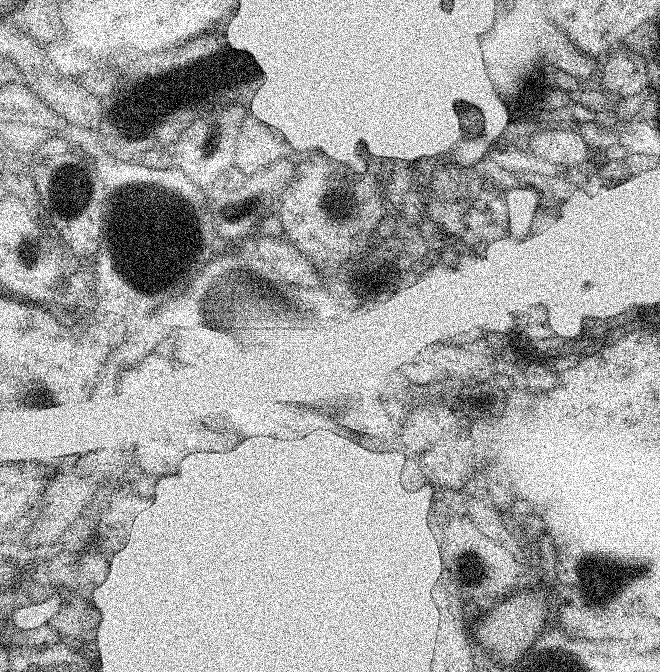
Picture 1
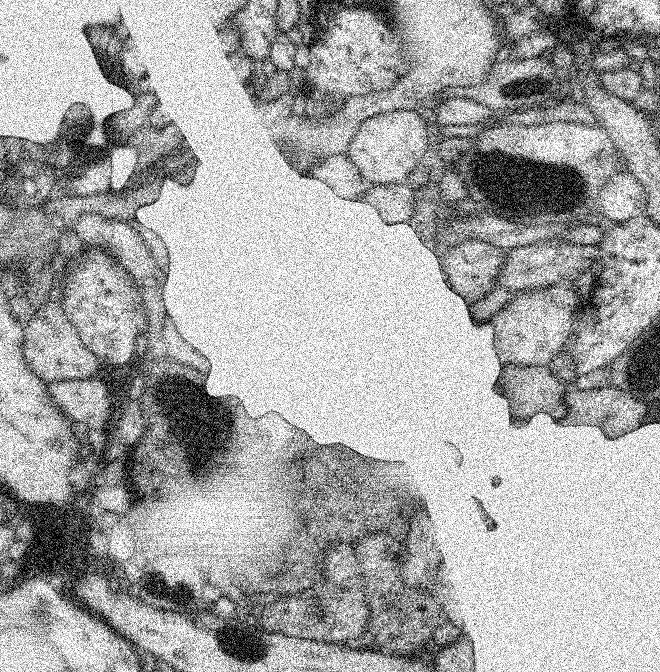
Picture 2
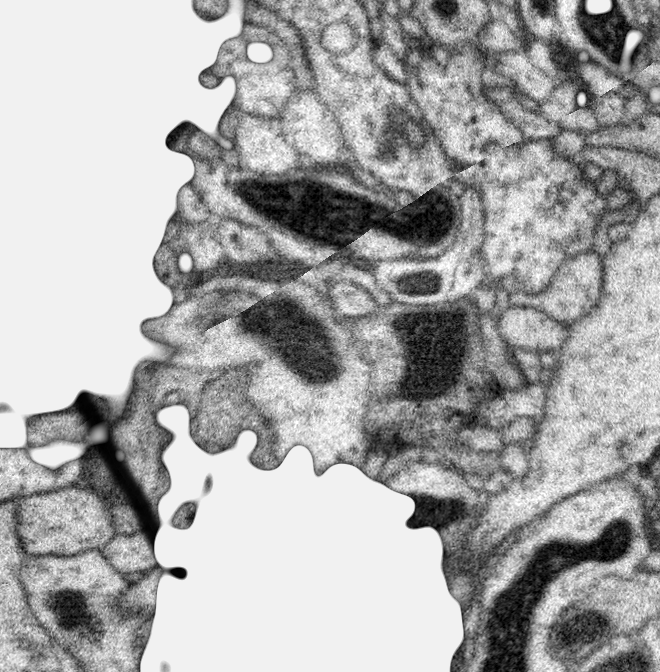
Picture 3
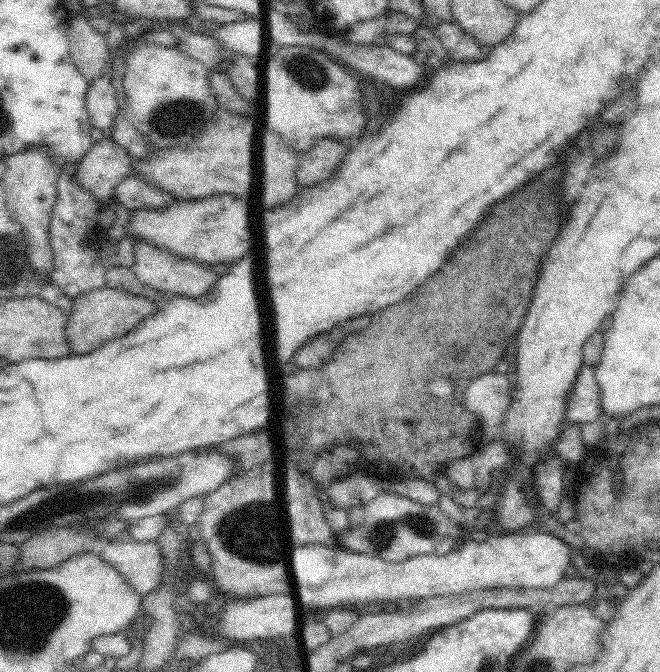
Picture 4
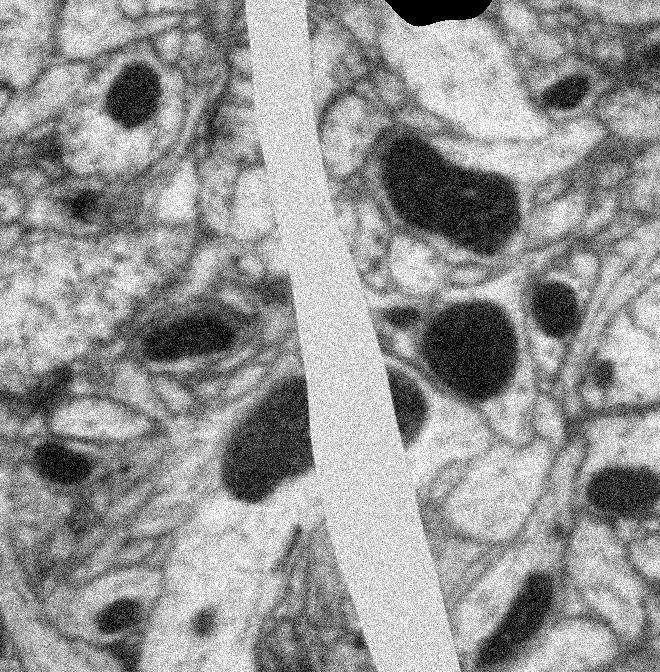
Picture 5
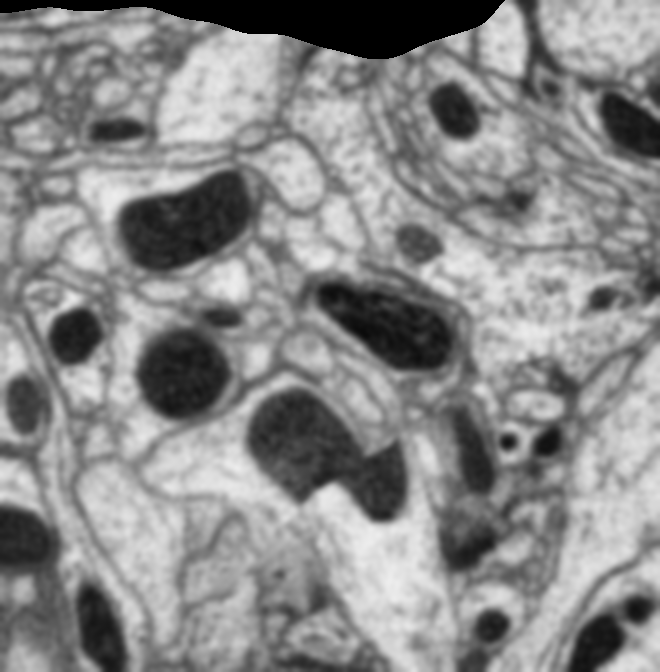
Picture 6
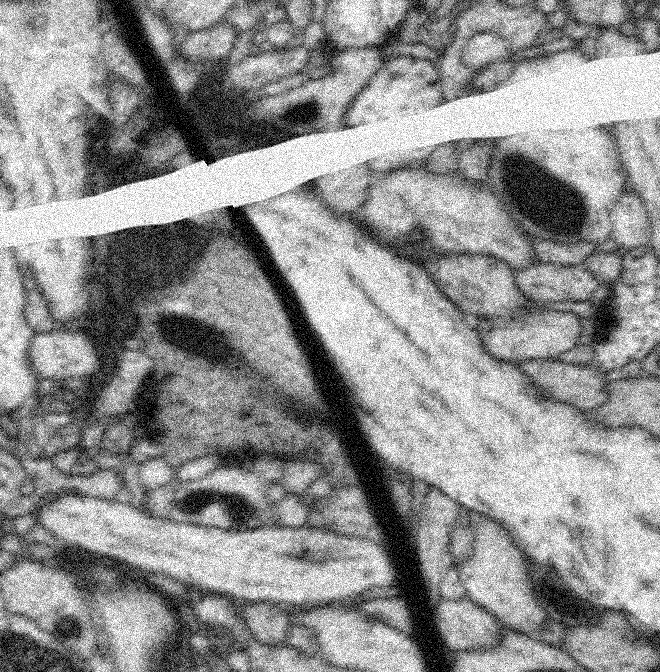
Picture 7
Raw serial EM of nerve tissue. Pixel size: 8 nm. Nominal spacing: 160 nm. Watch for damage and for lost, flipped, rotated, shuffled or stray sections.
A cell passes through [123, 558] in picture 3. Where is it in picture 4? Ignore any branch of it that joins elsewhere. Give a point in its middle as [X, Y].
[139, 562]

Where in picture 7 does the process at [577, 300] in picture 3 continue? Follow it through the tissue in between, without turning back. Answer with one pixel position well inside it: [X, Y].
[35, 313]

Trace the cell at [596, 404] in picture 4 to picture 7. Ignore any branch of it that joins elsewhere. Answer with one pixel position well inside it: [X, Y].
[65, 355]

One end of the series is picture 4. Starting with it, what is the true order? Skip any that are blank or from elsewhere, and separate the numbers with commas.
4, 7, 2, 3, 6, 5, 1

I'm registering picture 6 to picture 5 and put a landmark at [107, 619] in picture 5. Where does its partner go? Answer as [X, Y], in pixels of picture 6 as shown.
[496, 630]

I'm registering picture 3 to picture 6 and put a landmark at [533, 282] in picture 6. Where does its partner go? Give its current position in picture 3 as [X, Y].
[516, 175]

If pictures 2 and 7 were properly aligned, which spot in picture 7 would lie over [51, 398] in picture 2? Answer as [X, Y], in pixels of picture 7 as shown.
[58, 351]

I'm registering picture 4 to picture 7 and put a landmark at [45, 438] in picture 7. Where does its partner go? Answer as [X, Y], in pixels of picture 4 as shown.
[557, 480]

